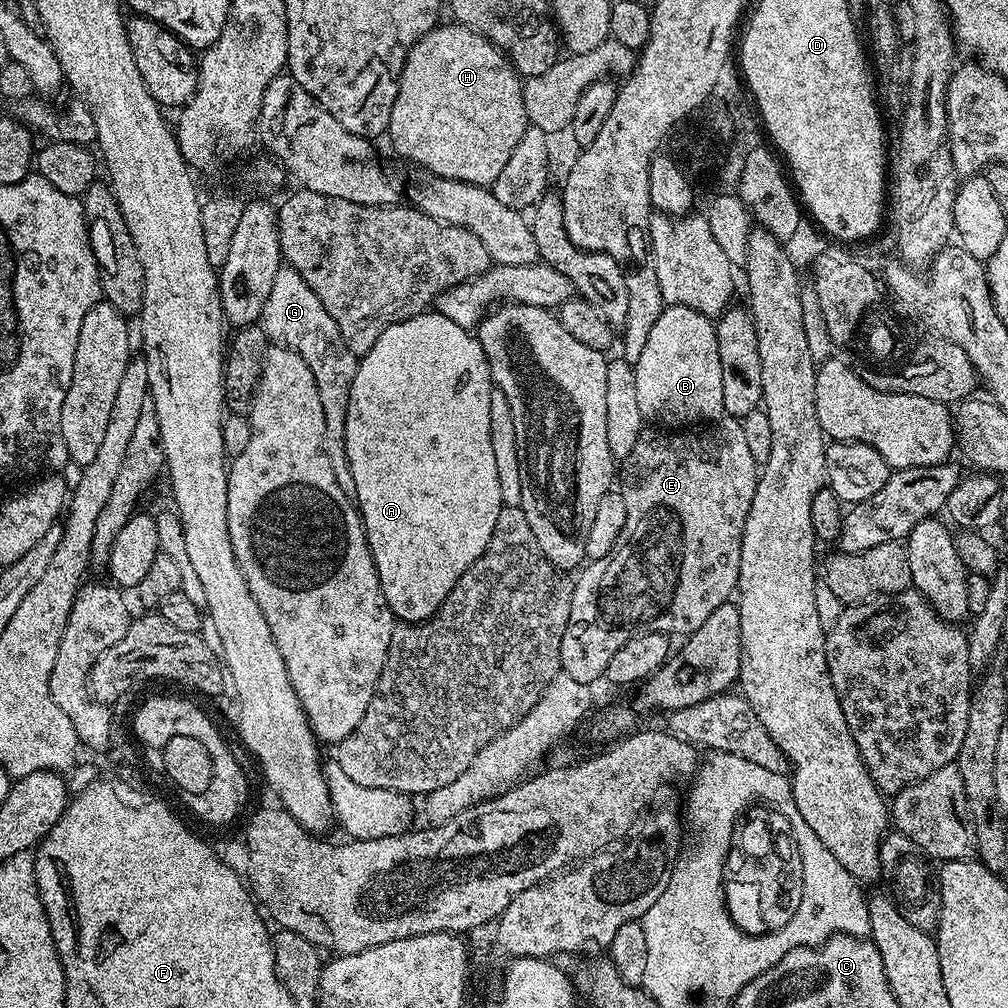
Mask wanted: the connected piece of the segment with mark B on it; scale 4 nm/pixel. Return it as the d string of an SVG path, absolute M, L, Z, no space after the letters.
M667 305L654 322L649 341L633 368L638 406L646 420L666 426L692 426L723 415L722 364L716 326L711 317L700 311Z

